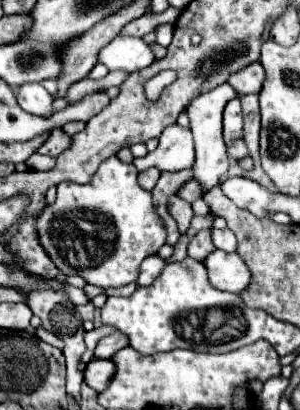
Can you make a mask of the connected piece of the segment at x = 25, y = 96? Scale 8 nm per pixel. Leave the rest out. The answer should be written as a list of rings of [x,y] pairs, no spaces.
[[[21,85],[17,91],[17,101],[19,105],[33,115],[41,117],[51,117],[53,111],[53,97],[43,89],[43,85]]]

